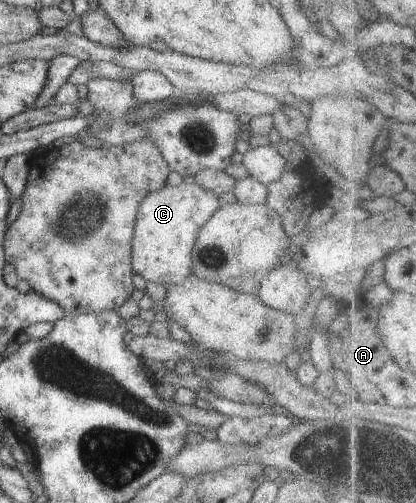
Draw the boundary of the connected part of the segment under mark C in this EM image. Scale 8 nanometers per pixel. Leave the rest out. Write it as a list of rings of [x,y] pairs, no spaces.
[[[182,182],[180,185],[165,184],[159,191],[153,191],[143,197],[137,210],[136,224],[132,237],[132,267],[134,273],[141,275],[146,282],[160,283],[161,285],[178,284],[188,277],[192,265],[192,251],[197,231],[203,223],[215,215],[220,208],[219,196],[215,191],[207,190],[197,184]]]

